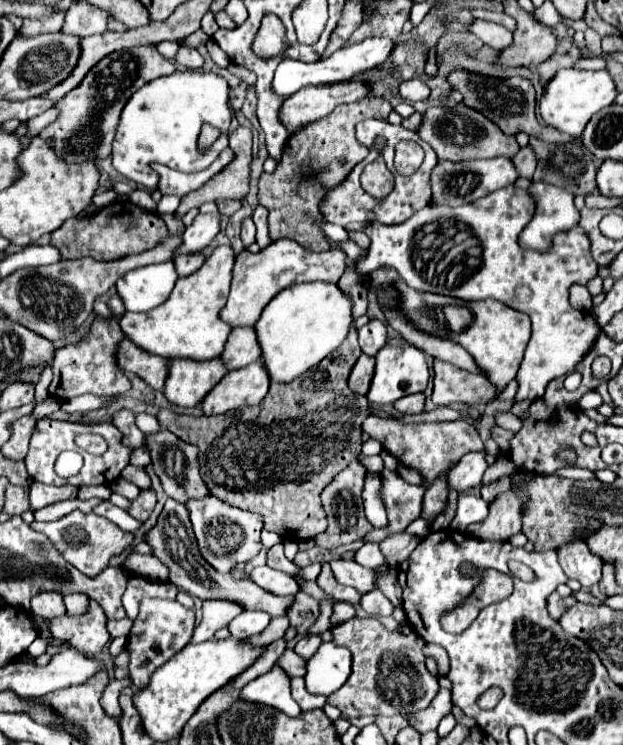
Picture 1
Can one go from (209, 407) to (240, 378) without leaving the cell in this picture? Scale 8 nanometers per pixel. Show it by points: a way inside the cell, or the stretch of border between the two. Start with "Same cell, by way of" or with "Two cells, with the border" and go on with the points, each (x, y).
Same cell, by way of (208, 406)

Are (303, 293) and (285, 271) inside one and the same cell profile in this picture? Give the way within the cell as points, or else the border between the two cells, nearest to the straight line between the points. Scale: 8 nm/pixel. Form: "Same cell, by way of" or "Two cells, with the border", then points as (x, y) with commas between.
Two cells, with the border (254, 326), (261, 318), (263, 309), (269, 304), (269, 301), (272, 301), (283, 289), (309, 281), (338, 283)

